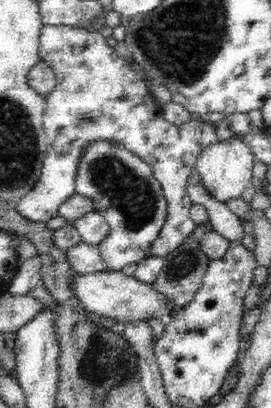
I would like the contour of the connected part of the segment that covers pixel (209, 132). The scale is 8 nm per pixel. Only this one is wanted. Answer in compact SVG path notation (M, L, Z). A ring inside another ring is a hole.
M49 26L41 27L38 37L38 58L45 61L53 68L55 77L53 89L45 96L45 114L43 124L47 141L45 160L38 180L31 186L29 192L16 203L17 212L31 222L46 223L49 218L59 214L61 203L76 192L76 174L80 158L84 154L85 147L95 142L109 142L118 147L126 148L134 155L142 158L153 169L155 178L160 182L164 197L168 202L167 218L162 225L157 238L150 242L147 256L166 257L170 252L189 239L192 232L197 228L196 222L190 217L193 201L186 189L186 182L193 168L196 167L196 158L201 150L215 141L226 140L234 136L227 121L221 120L216 123L190 120L182 126L169 124L161 115L160 107L157 106L153 96L148 91L146 83L140 74L133 71L132 66L123 56L119 56L115 47L109 46L107 39L99 31L85 29L83 26Z

